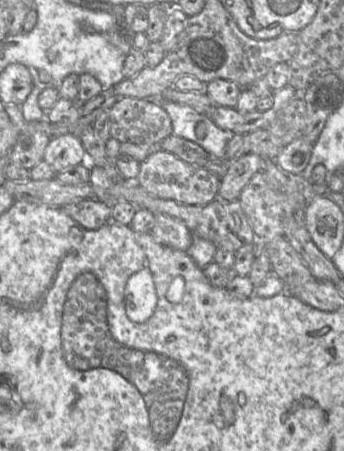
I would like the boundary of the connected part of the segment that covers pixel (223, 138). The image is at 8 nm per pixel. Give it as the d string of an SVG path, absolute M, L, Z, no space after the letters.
M166 100L159 104L171 119L173 135L198 144L212 156L225 157L225 147L235 135L232 131L219 128L208 116L191 107Z

